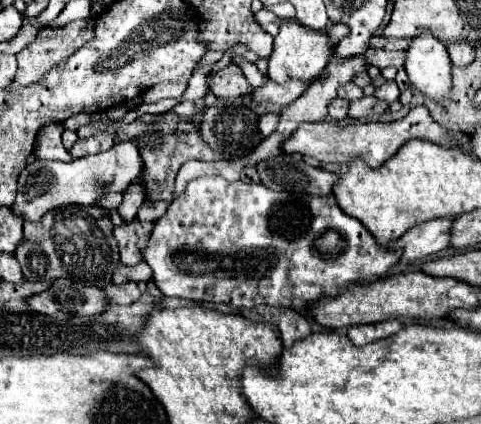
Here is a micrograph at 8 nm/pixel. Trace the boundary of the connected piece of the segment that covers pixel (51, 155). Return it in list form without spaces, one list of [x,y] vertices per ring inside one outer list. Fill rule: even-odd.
[[[47,138],[43,142],[43,148],[35,148],[33,154],[41,160],[63,160],[63,162],[71,160],[71,154],[63,148],[61,138]]]

